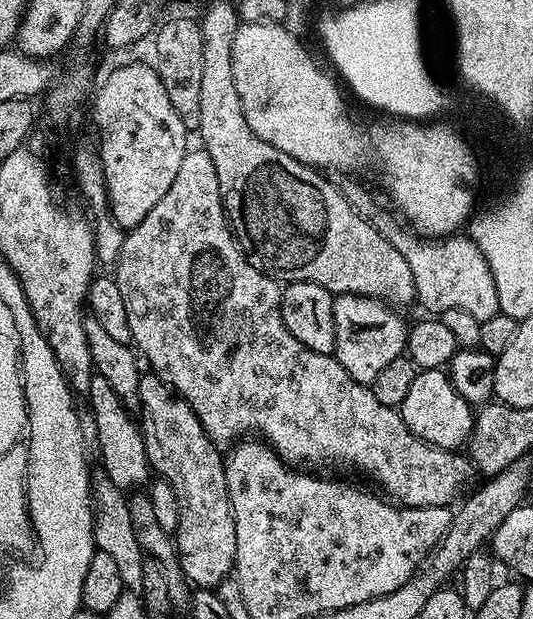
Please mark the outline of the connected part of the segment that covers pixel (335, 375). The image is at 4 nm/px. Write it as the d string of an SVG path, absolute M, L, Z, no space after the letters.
M204 150L187 151L184 162L180 162L180 171L172 181L172 190L168 190L168 194L164 194L164 198L160 198L160 202L156 202L152 210L148 210L148 218L144 218L144 222L140 222L126 232L126 241L116 265L116 279L120 286L120 294L124 294L124 310L128 310L128 328L133 347L141 353L144 360L146 355L146 360L150 363L149 371L159 376L169 388L182 396L184 402L188 402L188 406L192 406L196 418L200 418L200 426L204 426L208 438L213 444L218 445L219 449L229 449L235 442L253 434L269 444L276 455L282 459L283 464L299 470L355 468L356 471L371 476L379 484L377 487L391 501L408 508L445 508L453 505L459 498L465 497L475 487L476 469L471 459L461 451L437 448L416 438L416 434L408 430L401 411L379 402L369 386L356 382L356 378L352 378L352 374L344 370L342 363L333 354L320 354L316 350L308 350L308 346L292 338L288 326L284 326L282 288L279 281L272 276L263 276L260 270L256 270L256 266L248 262L238 241L235 240L234 233L230 230L230 222L226 219L226 210L222 207L216 166L212 166L212 158Z

